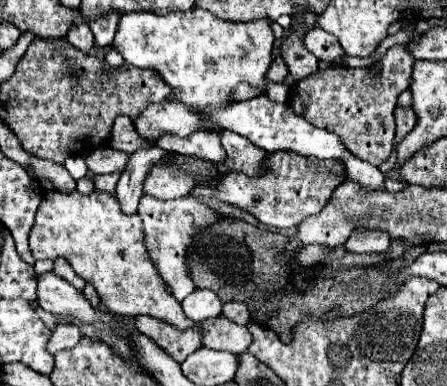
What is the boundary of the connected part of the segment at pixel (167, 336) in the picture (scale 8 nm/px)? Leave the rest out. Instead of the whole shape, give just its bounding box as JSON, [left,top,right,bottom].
[135,316,201,364]

